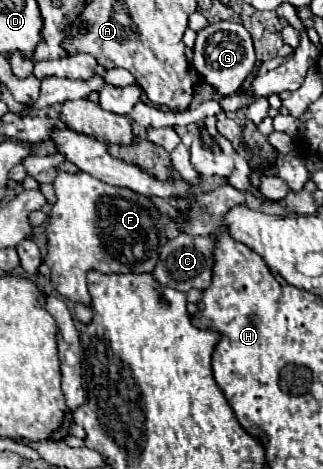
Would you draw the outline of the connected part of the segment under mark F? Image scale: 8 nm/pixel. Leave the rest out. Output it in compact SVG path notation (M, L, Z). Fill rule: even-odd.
M58 173L54 179L54 189L58 201L50 211L50 221L46 227L48 255L44 263L50 267L52 285L62 297L70 299L72 303L90 305L90 293L86 289L86 273L92 269L100 273L152 273L158 259L158 249L168 241L166 239L168 217L162 215L150 199L124 187L106 185L86 173L78 175Z

